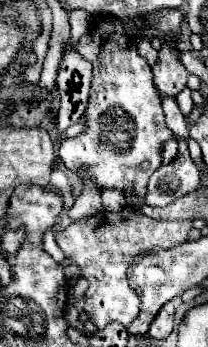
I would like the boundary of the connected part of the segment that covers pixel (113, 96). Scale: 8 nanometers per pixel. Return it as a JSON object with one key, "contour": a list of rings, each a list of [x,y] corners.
{"contour":[[[95,16],[91,22],[91,28],[87,34],[81,36],[79,44],[75,44],[75,50],[81,50],[81,56],[93,64],[93,84],[91,84],[91,96],[89,106],[85,112],[87,118],[87,130],[81,132],[75,138],[63,138],[59,144],[59,160],[73,172],[87,170],[95,188],[107,190],[133,190],[139,198],[147,192],[147,180],[149,176],[161,166],[161,152],[163,144],[173,136],[171,130],[165,126],[165,116],[161,108],[161,96],[157,94],[157,88],[153,86],[153,72],[145,58],[137,52],[138,33],[129,35],[125,32],[121,18],[107,16]]]}

